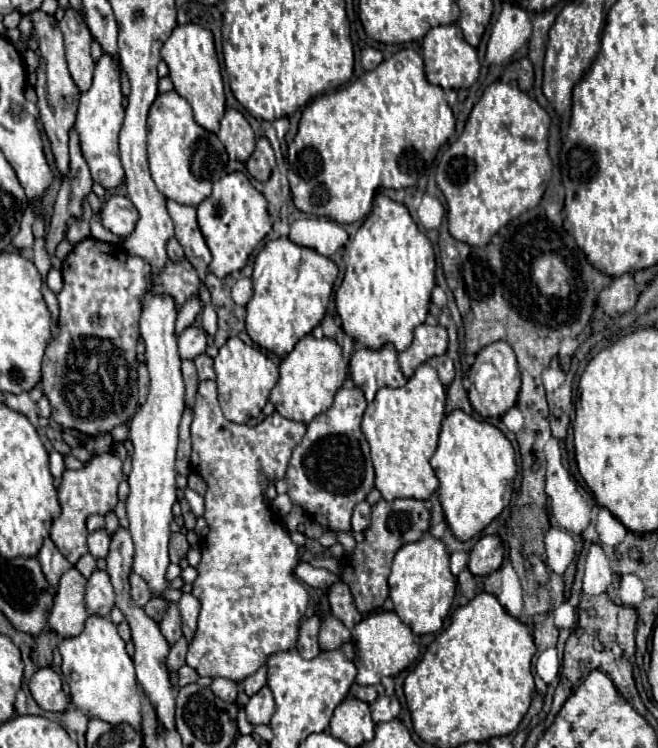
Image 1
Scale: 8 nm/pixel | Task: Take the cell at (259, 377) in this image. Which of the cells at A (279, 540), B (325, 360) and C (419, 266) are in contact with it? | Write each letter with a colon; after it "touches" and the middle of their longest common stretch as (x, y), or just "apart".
A: touches (222, 411)
B: touches (275, 384)
C: apart

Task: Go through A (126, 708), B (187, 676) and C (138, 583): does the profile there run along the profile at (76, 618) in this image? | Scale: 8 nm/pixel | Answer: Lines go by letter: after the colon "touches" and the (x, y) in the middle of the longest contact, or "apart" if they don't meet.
A: touches (81, 632)
B: apart
C: apart

